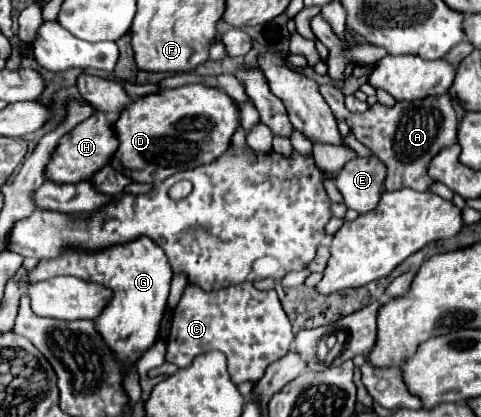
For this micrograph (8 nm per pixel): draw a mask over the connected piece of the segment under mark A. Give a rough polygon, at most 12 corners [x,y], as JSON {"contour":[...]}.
{"contour":[[449,94],[345,108],[335,118],[387,166],[385,190],[427,192],[429,160],[457,142]]}

